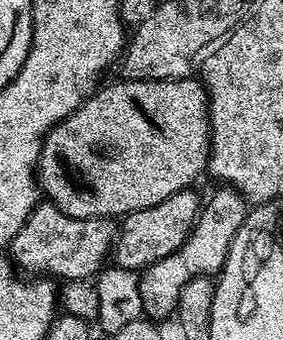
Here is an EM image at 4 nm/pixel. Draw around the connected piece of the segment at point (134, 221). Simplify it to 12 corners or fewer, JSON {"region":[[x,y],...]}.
{"region":[[188,188],[122,219],[114,265],[142,272],[191,234]]}

